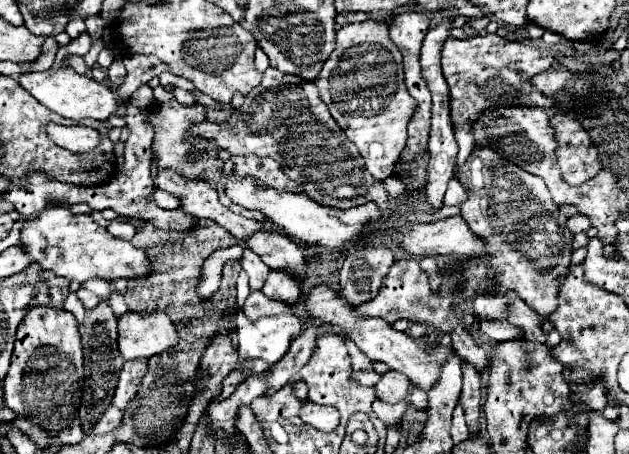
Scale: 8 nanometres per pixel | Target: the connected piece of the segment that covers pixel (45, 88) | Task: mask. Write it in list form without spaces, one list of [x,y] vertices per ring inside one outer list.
[[[61,66],[57,70],[45,70],[45,72],[23,72],[17,76],[17,82],[21,84],[21,88],[33,94],[49,110],[57,112],[59,116],[73,118],[73,120],[81,120],[81,118],[105,120],[111,114],[115,114],[119,106],[117,94],[111,88],[95,82],[89,76],[77,74],[71,66]]]

